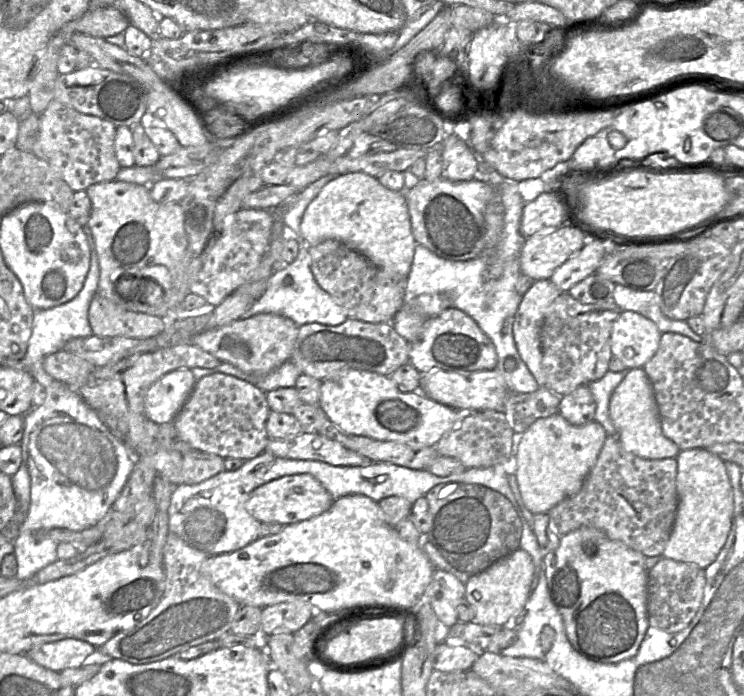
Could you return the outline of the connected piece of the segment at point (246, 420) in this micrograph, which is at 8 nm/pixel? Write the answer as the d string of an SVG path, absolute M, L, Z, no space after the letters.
M207 375L196 382L172 423L194 450L246 461L265 451L270 439L266 431L270 409L265 394L255 385L231 375Z

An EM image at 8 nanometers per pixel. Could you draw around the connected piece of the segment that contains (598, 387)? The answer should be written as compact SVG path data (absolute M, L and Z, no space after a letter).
M629 369L623 372L607 371L599 380L589 383L589 389L596 403L595 419L605 430L607 437L615 437L618 434L609 416L609 402L615 388L620 384Z

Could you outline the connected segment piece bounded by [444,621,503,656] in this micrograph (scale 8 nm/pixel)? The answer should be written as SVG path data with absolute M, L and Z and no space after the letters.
M458 621L450 627L444 643L461 645L469 648L478 656L483 655L493 637L503 626L485 626L474 622L463 623Z

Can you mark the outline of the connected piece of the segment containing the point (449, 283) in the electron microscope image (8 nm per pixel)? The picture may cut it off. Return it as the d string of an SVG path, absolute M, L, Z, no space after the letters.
M478 157L478 170L474 180L488 183L496 189L504 207L503 230L494 250L470 261L456 262L443 259L421 244L416 244L411 268L406 279L405 302L425 294L444 294L451 308L456 308L471 317L493 343L498 362L495 370L502 375L509 394L503 411L509 414L518 403L528 399L539 385L526 364L521 359L514 342L514 317L522 300L516 291L516 283L521 275L520 254L525 243L520 233L520 222L526 203L519 191L518 182L509 181Z

